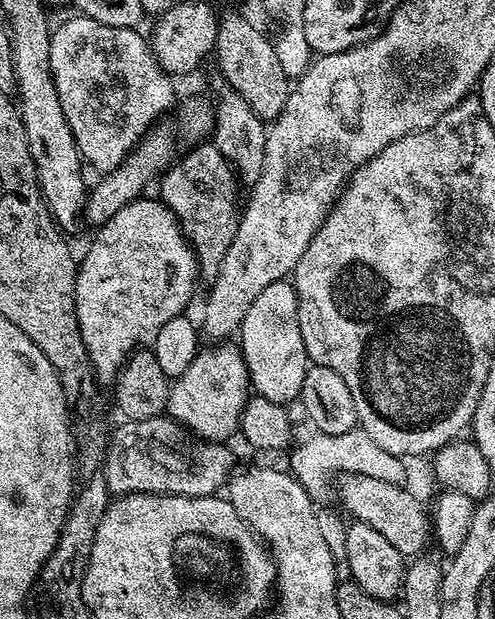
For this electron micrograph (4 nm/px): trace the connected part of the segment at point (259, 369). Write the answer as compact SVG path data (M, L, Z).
M292 280L271 283L247 307L247 315L241 320L239 344L249 372L249 384L256 396L283 406L300 398L303 375L307 375L311 362L307 347L303 347L303 331L299 331L299 303Z

